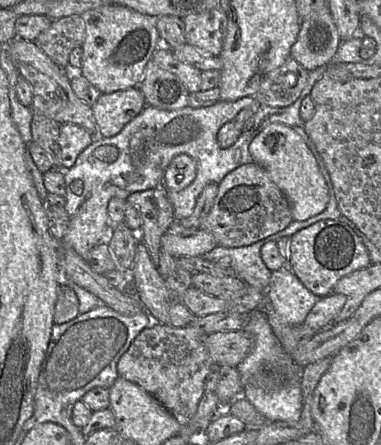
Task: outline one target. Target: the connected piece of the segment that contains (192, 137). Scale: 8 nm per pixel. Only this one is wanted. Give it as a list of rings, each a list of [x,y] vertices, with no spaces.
[[[244,97],[231,102],[219,101],[213,106],[201,108],[186,106],[179,110],[162,110],[146,106],[117,135],[94,138],[78,155],[74,165],[63,170],[66,184],[65,210],[69,217],[69,227],[61,245],[72,248],[87,261],[91,249],[102,242],[108,242],[108,235],[113,230],[107,224],[109,200],[113,197],[126,199],[130,193],[160,187],[165,169],[179,154],[192,157],[196,163],[196,176],[183,190],[165,189],[165,193],[173,207],[174,221],[180,222],[189,217],[197,197],[207,184],[218,185],[228,173],[253,162],[249,145],[259,129],[252,133],[251,129],[243,131],[228,148],[219,146],[217,133],[243,109],[255,105],[256,98]]]

